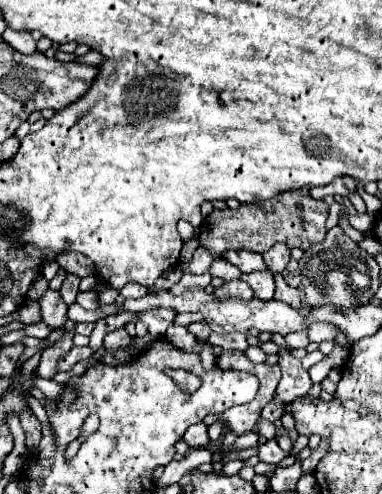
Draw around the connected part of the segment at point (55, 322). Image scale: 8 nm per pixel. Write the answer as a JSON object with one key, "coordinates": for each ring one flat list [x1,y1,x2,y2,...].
{"coordinates":[[47,290,39,304,41,304,43,322,45,322,51,330,59,330,59,328,65,326,65,322,67,322,67,304,63,304,59,292]]}

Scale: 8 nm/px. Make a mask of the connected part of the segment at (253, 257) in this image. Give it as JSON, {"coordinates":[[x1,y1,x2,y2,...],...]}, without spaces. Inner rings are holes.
{"coordinates":[[237,250,237,252,227,252,225,256,227,262,235,264,241,272,261,272,261,270,269,270,263,256,255,254,255,252,247,252,247,250]]}

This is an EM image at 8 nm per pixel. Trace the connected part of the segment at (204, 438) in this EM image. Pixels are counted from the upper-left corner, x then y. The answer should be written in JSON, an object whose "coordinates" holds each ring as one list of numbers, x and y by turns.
{"coordinates":[[199,422,199,424,191,426,191,428,187,428,187,432,185,432,183,440,185,440,187,444,193,444,193,446,207,446,207,444,209,444,209,436,207,436,207,424]]}

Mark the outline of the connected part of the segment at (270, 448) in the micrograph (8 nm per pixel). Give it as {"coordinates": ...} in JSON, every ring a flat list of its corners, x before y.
{"coordinates":[[272,439,259,446,257,456,259,456,261,462,278,465,284,458,289,456,289,451,282,450,276,440]]}

